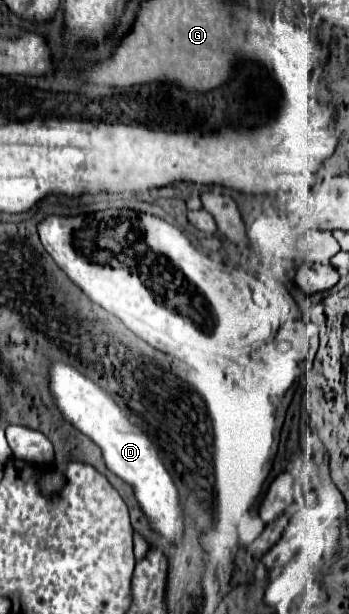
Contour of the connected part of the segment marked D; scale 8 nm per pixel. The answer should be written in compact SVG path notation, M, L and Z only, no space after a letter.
M53 363L49 371L49 387L65 419L101 447L107 469L133 485L135 497L149 517L151 527L167 537L167 541L177 543L183 533L183 511L179 503L179 493L149 437L121 413L119 405L101 387L97 387L77 369L65 363Z

